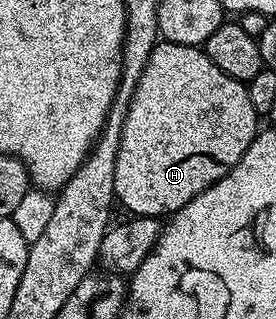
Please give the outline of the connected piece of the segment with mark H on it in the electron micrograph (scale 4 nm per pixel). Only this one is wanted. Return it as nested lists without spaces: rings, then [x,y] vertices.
[[[158,42],[157,48],[147,57],[147,65],[143,68],[143,75],[139,77],[139,85],[135,85],[135,95],[131,97],[131,105],[127,109],[127,117],[123,121],[123,135],[119,141],[119,151],[115,157],[115,181],[113,194],[116,202],[126,207],[130,216],[151,215],[154,217],[168,217],[183,209],[187,201],[199,197],[203,189],[215,185],[231,168],[247,153],[247,145],[256,137],[259,130],[259,117],[255,113],[255,105],[251,105],[251,97],[246,84],[239,82],[235,77],[227,77],[211,57],[207,57],[201,47],[188,47],[178,43]]]

